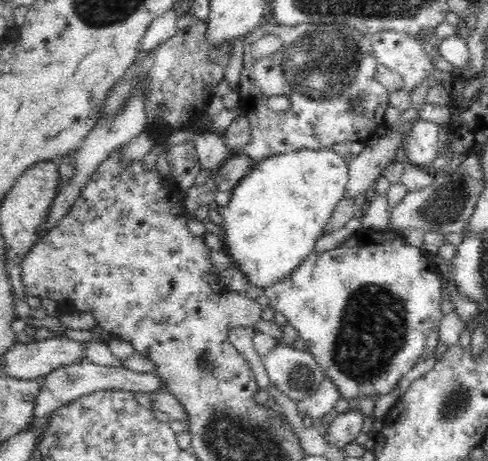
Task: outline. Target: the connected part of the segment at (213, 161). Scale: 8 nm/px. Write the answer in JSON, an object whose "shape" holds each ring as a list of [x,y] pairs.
{"shape":[[[200,132],[193,140],[195,143],[197,161],[202,168],[210,172],[220,168],[220,165],[231,156],[230,151],[222,144],[220,136]]]}

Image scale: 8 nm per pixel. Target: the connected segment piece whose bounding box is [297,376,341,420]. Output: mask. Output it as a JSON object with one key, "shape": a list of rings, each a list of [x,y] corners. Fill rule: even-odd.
{"shape":[[[328,377],[322,380],[318,390],[312,397],[297,402],[297,409],[301,419],[311,418],[313,420],[322,419],[326,414],[331,412],[336,406],[341,394],[336,387],[336,384]]]}

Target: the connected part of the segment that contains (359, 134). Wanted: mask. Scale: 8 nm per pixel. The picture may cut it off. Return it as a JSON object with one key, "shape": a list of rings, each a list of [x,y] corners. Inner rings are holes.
{"shape":[[[302,21],[299,24],[294,26],[280,26],[279,24],[267,23],[265,25],[260,24],[256,27],[248,36],[244,37],[244,50],[243,50],[243,72],[241,74],[241,81],[239,87],[239,107],[241,114],[248,117],[250,126],[251,126],[251,136],[250,142],[243,147],[242,153],[248,155],[250,158],[259,161],[264,160],[264,158],[271,157],[275,154],[284,154],[288,152],[296,152],[296,150],[321,150],[324,148],[331,148],[334,144],[340,144],[350,140],[351,142],[357,142],[366,144],[374,136],[374,132],[381,126],[387,126],[384,120],[384,112],[388,110],[391,106],[389,92],[375,79],[375,72],[378,68],[378,62],[375,56],[373,55],[372,45],[369,43],[369,40],[356,30],[352,26],[348,26],[346,23],[334,23],[334,24],[325,24],[325,25],[313,25],[310,23],[304,23]],[[264,36],[277,36],[282,41],[282,46],[280,50],[273,52],[270,56],[266,58],[254,59],[252,57],[252,44]],[[270,96],[287,96],[290,98],[291,106],[286,111],[275,112],[271,111],[268,108],[268,100]],[[352,98],[359,98],[361,102],[360,112],[354,111],[350,101]]]}

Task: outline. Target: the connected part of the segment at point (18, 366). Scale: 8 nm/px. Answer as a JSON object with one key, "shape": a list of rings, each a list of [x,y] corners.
{"shape":[[[56,337],[37,342],[24,339],[4,356],[4,376],[16,379],[41,381],[62,366],[86,361],[86,345],[65,337]]]}

